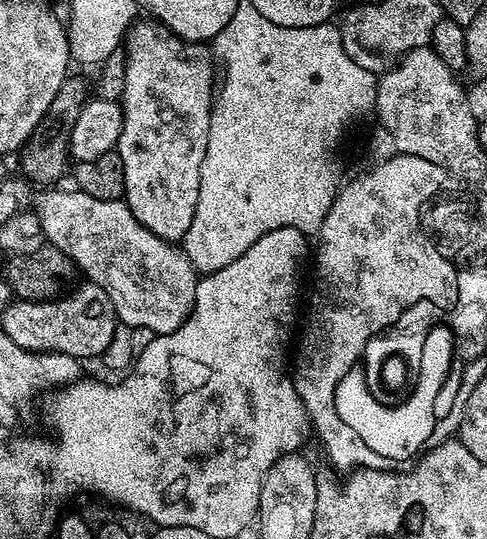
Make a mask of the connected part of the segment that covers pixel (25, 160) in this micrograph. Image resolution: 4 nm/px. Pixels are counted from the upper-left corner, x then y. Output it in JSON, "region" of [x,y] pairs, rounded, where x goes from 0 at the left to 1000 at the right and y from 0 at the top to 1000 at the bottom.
{"region":[[[146,141],[131,148],[125,165],[101,193],[101,202],[86,215],[84,226],[47,267],[35,293],[43,304],[45,319],[41,321],[51,325],[66,343],[76,341],[80,349],[101,349],[121,338],[119,332],[127,327],[136,304],[142,304],[148,236],[164,215],[181,174],[166,147]]]}

